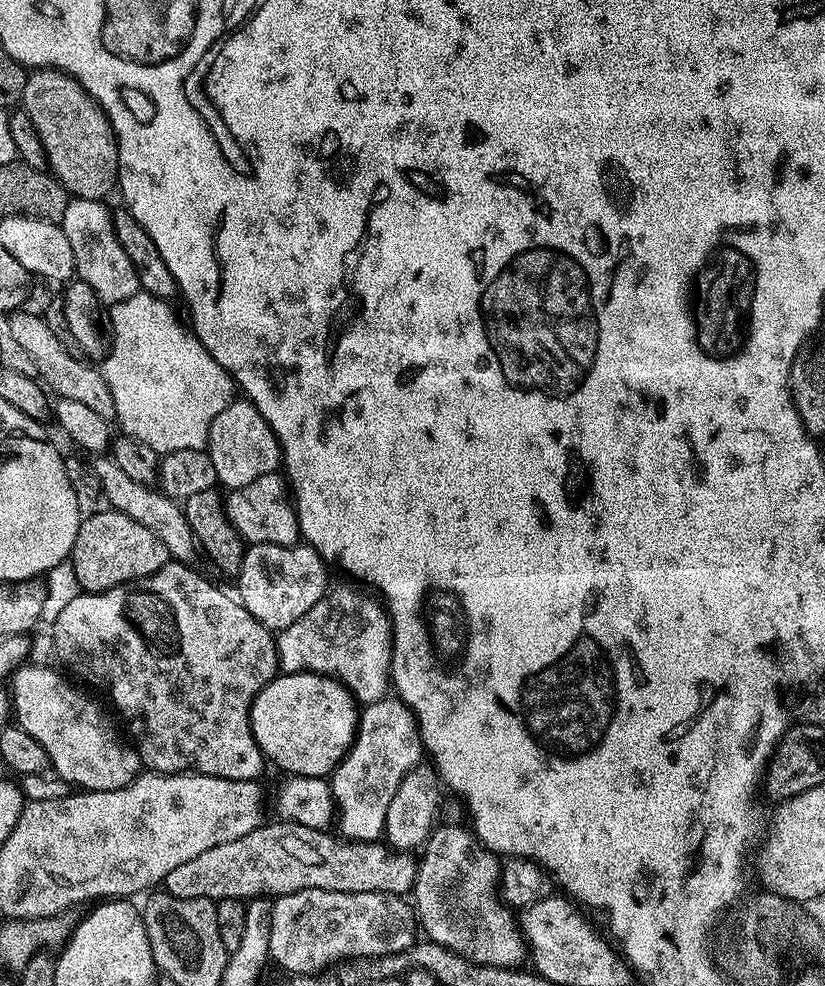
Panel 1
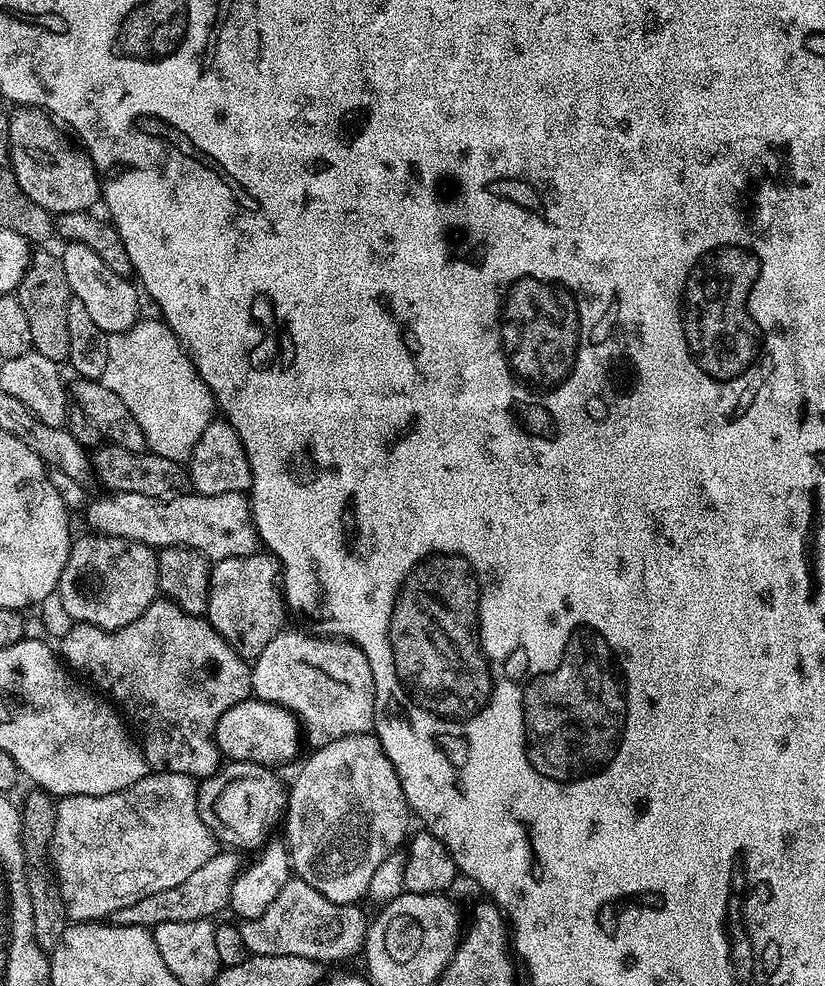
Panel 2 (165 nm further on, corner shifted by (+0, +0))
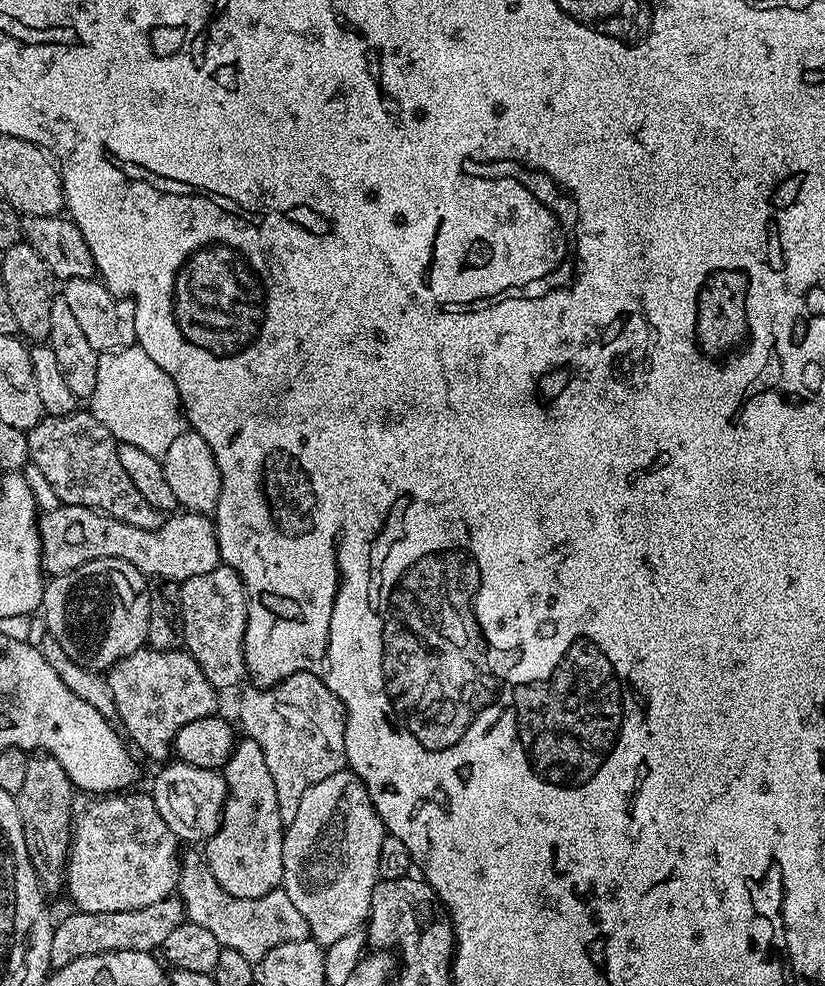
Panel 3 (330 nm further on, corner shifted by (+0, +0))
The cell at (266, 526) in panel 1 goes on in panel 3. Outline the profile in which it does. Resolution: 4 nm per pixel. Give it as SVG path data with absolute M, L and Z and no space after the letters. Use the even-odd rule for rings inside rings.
M61 504L43 513L40 526L40 567L49 577L61 576L94 558L122 558L149 578L183 582L221 567L216 525L205 513L181 511L154 530L142 530L86 506Z

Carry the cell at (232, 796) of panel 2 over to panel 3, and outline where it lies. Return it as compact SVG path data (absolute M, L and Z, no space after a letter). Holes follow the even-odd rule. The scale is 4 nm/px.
M168 762L152 780L150 795L154 806L158 806L158 814L162 814L162 822L170 826L177 841L185 842L192 836L192 824L205 837L214 835L220 829L224 814L224 801L228 799L228 784L223 775L214 768L199 768L183 762Z

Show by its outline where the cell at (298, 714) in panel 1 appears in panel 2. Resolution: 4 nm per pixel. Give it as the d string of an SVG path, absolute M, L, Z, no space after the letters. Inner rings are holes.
M249 698L230 706L216 727L216 745L221 757L229 761L241 760L251 764L277 766L288 764L300 752L302 729L294 713L280 704Z

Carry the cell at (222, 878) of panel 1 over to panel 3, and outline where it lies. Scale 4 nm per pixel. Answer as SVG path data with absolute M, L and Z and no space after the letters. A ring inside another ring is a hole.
M176 894L162 898L162 902L153 902L150 906L142 906L142 910L114 910L113 912L72 910L72 913L61 924L59 921L53 927L50 938L50 965L53 969L58 969L66 966L74 958L86 958L94 954L121 952L122 950L155 953L157 950L163 949L166 937L174 930L178 930L178 926L182 926L184 923L186 923L184 904Z

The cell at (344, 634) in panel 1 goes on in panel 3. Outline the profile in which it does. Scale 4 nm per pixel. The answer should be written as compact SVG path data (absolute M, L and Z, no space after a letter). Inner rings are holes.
M312 672L290 674L273 688L248 686L240 696L240 724L248 731L245 733L262 746L266 767L270 769L270 778L274 778L274 790L278 793L278 814L285 826L294 822L302 794L306 794L314 782L322 782L322 778L330 778L330 774L345 771L348 759L344 741L347 724L344 703Z

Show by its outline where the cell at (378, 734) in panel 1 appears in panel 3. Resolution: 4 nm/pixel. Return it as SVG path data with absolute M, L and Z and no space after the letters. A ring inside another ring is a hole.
M351 770L330 774L330 778L314 782L314 786L302 794L302 803L298 806L298 814L294 814L294 822L284 829L282 887L286 894L290 894L290 902L294 902L298 914L306 918L311 939L317 944L327 946L338 942L338 938L346 938L346 934L357 931L367 921L372 910L372 895L380 880L378 854L385 835L384 823L366 786Z

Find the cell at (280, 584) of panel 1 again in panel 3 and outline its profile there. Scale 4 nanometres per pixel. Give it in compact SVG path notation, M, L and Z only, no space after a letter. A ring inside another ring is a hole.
M221 566L206 574L198 574L194 578L183 581L178 588L178 615L183 647L195 658L200 669L206 674L206 678L216 689L232 688L240 679L245 679L244 635L248 617L248 595L242 578L234 569Z

